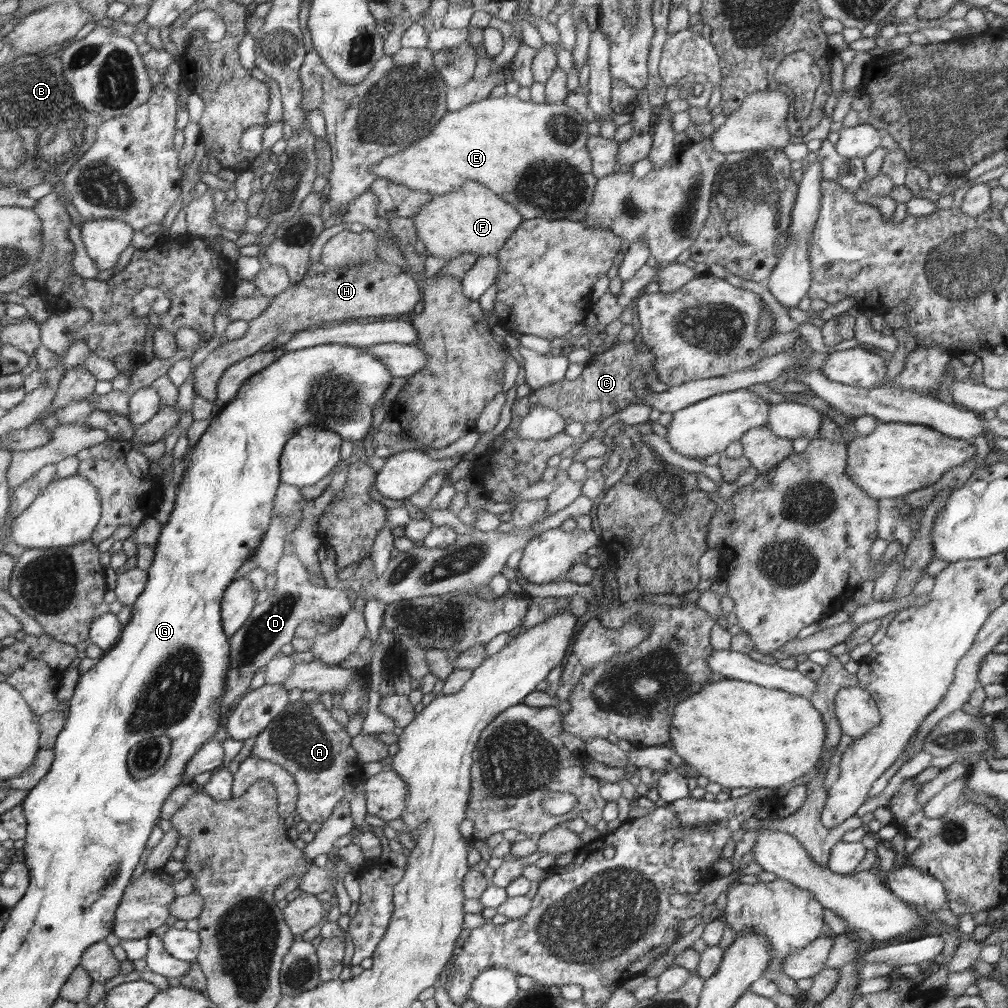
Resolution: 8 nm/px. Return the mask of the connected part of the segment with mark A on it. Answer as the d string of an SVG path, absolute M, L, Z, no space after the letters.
M320 702L289 704L256 738L251 755L271 761L288 769L299 787L295 815L308 823L324 823L342 799L350 797L363 778L358 754L351 746L346 727L336 720L335 712L328 712Z

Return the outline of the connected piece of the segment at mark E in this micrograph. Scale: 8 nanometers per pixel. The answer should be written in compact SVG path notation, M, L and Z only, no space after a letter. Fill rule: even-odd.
M517 95L492 96L476 101L459 111L444 115L431 134L412 143L403 151L376 163L376 178L386 178L411 190L438 195L462 188L468 180L483 184L514 205L527 220L572 220L574 214L587 211L593 200L599 178L593 172L587 148L586 116L562 103L524 102Z

